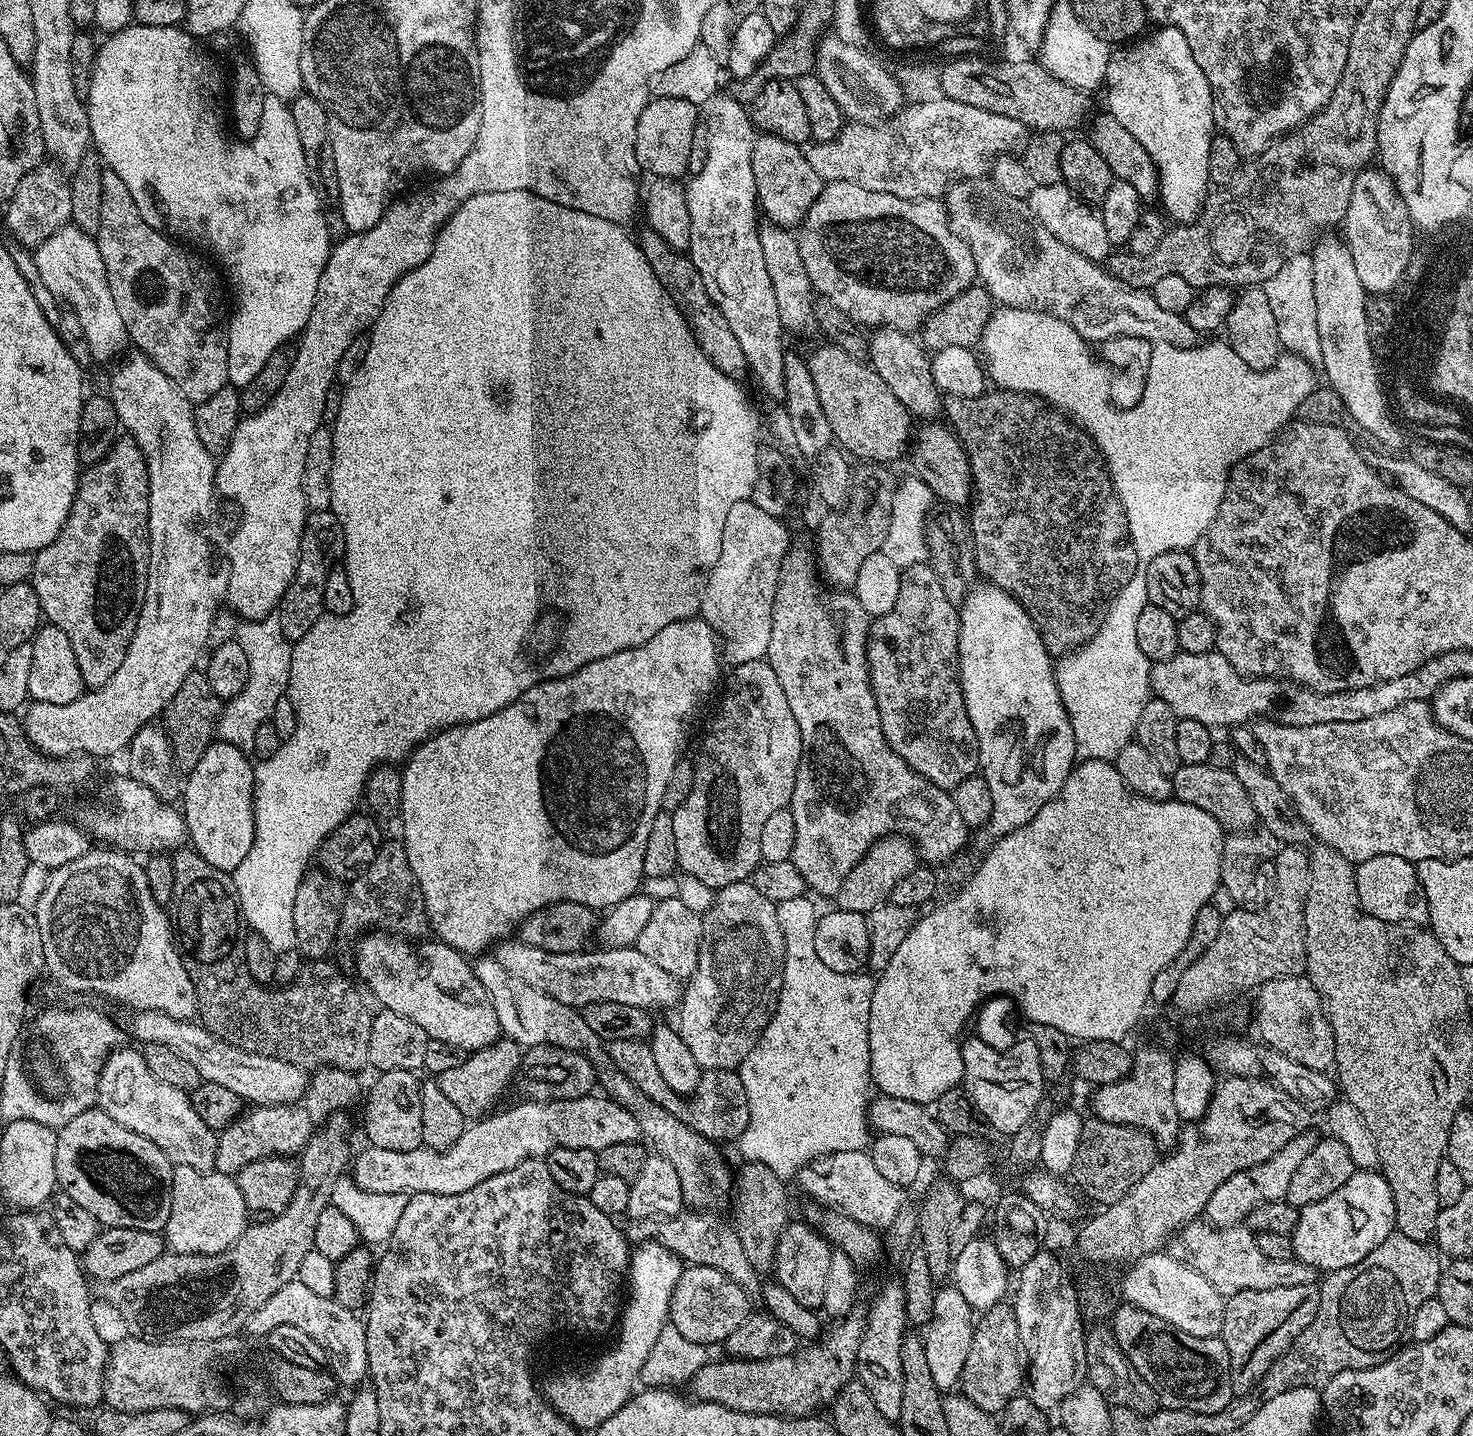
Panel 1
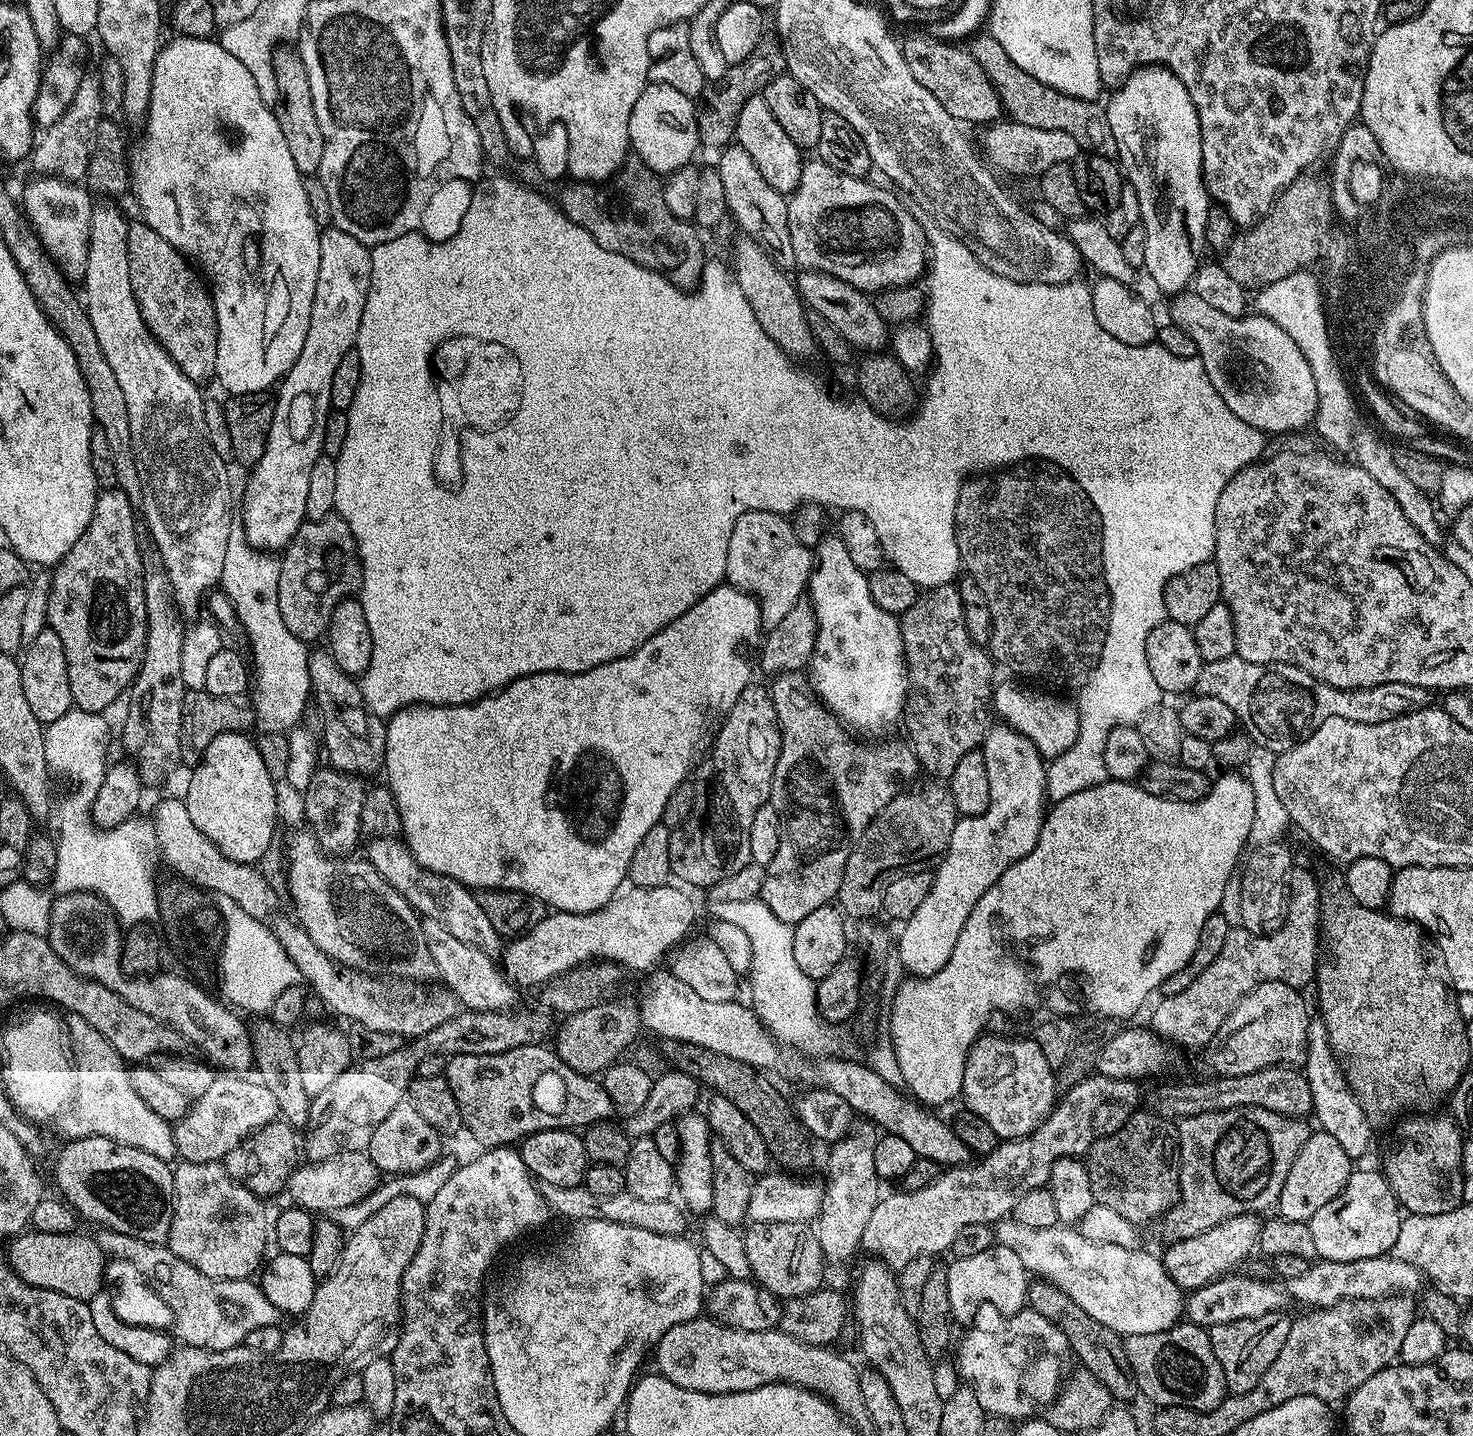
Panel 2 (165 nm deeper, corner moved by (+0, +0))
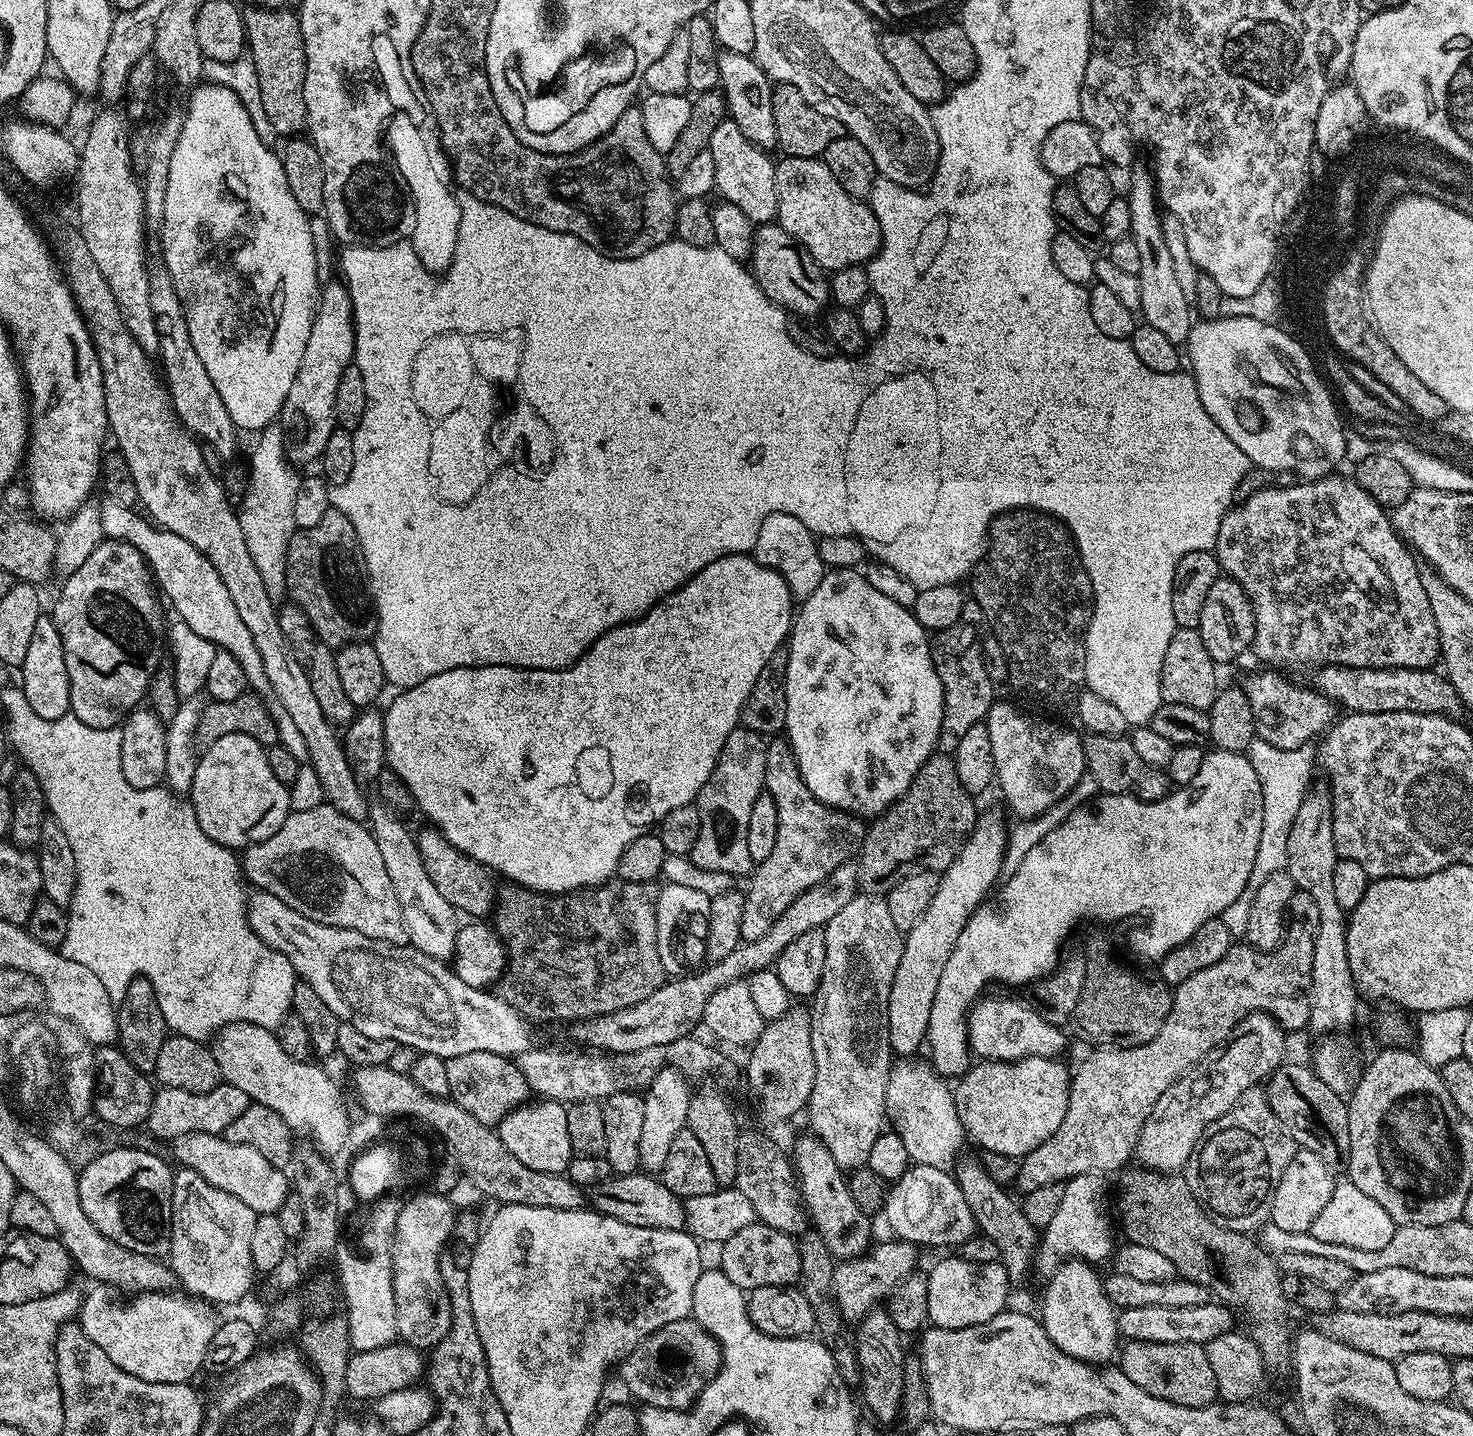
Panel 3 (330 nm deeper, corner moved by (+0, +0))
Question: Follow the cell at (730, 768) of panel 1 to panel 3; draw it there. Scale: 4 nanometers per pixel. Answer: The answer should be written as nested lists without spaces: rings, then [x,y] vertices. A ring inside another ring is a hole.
[[[743,726],[735,728],[730,738],[726,738],[710,778],[706,778],[694,801],[700,815],[698,842],[694,842],[690,853],[694,866],[730,874],[733,878],[747,877],[753,871],[746,829],[750,822],[750,809],[754,807],[754,798],[765,791],[767,749],[765,737]]]

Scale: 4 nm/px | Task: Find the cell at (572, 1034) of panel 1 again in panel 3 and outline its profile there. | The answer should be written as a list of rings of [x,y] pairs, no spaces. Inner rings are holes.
[[[376,802],[368,809],[367,827],[374,842],[378,842],[378,851],[382,853],[382,862],[386,865],[386,874],[394,882],[394,894],[398,894],[398,906],[402,910],[402,922],[406,926],[408,944],[435,960],[451,961],[456,955],[456,935],[462,924],[458,913],[441,892],[430,882],[426,866],[422,866],[422,854],[418,854],[415,835],[404,825],[405,821],[392,812],[383,802]]]

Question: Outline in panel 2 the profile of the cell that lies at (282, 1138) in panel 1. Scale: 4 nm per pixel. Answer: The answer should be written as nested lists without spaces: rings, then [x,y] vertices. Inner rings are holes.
[[[217,1074],[213,1084],[206,1089],[206,1094],[202,1094],[202,1098],[191,1101],[188,1105],[188,1113],[181,1120],[175,1121],[172,1133],[176,1154],[181,1161],[190,1164],[215,1164],[223,1161],[224,1156],[230,1154],[234,1146],[238,1146],[238,1142],[242,1142],[251,1132],[266,1126],[280,1116],[277,1099],[274,1098],[271,1090],[255,1079],[252,1079],[253,1081],[244,1079],[248,1078],[240,1074]]]

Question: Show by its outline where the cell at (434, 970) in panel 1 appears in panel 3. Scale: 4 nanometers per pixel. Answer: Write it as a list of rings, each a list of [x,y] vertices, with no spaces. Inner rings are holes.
[[[327,802],[314,806],[314,810],[289,811],[286,822],[282,822],[282,826],[266,842],[258,842],[254,846],[243,849],[242,876],[245,881],[249,880],[253,884],[251,886],[253,889],[282,898],[282,902],[286,902],[290,910],[298,910],[298,914],[306,914],[306,918],[314,918],[314,922],[322,922],[326,926],[338,926],[346,930],[358,930],[358,934],[366,934],[366,938],[374,938],[387,944],[408,944],[406,926],[402,922],[402,910],[398,906],[398,894],[394,894],[394,882],[390,882],[390,874],[386,874],[386,865],[382,862],[382,853],[378,851],[378,842],[374,842],[371,831],[361,821],[350,819],[345,812],[339,812]]]

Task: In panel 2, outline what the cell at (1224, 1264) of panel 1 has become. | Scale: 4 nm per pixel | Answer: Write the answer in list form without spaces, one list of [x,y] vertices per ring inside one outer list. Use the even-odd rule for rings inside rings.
[[[1385,1254],[1374,1258],[1358,1258],[1354,1262],[1330,1262],[1317,1259],[1309,1263],[1306,1274],[1287,1281],[1286,1292],[1293,1301],[1308,1304],[1309,1309],[1329,1308],[1343,1300],[1384,1300],[1388,1296],[1416,1294],[1421,1291],[1422,1273],[1410,1262]]]

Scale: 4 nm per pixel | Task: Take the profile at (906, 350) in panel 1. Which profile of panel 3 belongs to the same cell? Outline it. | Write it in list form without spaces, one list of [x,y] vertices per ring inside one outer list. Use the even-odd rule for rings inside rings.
[[[779,223],[761,224],[755,229],[750,271],[766,298],[783,308],[785,313],[816,318],[829,307],[829,277],[825,269],[821,268],[820,263],[795,238],[786,234],[786,230],[782,230]]]

